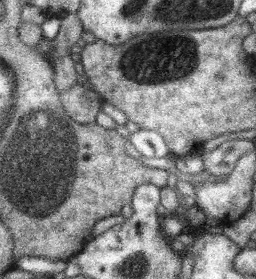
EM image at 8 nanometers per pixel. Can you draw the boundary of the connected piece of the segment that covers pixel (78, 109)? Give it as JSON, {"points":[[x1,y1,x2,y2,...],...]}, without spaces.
{"points":[[75,83,69,90,59,92,61,103,73,120,80,124,94,124,97,113,102,109,103,100,97,98,97,93,92,95,92,99,86,99,86,91,86,85]]}

